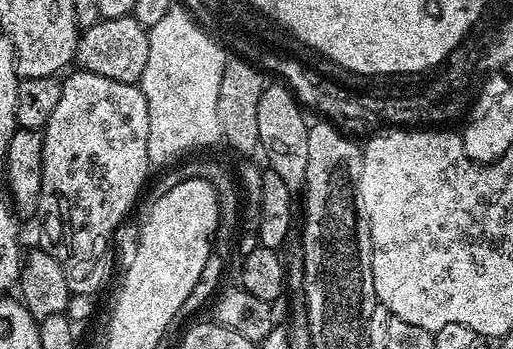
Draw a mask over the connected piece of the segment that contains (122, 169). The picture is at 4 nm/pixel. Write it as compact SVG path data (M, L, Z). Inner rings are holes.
M74 70L74 75L66 74L61 84L59 102L51 117L45 122L41 140L43 141L43 169L49 169L55 185L69 197L69 201L79 201L77 207L89 207L91 222L95 227L72 227L67 232L69 238L69 256L64 256L65 276L70 292L74 295L96 296L99 282L93 280L89 267L111 266L113 263L113 239L111 235L117 226L129 215L129 210L137 203L141 190L145 187L145 178L151 172L147 153L147 133L149 132L149 114L147 97L137 83L115 81L111 77L101 77L99 73ZM104 234L102 253L97 252L99 236Z

